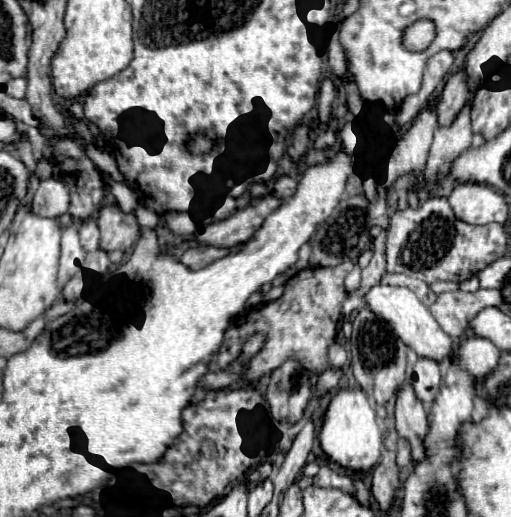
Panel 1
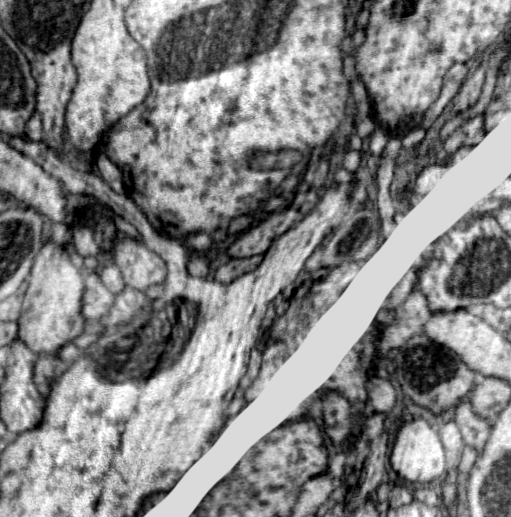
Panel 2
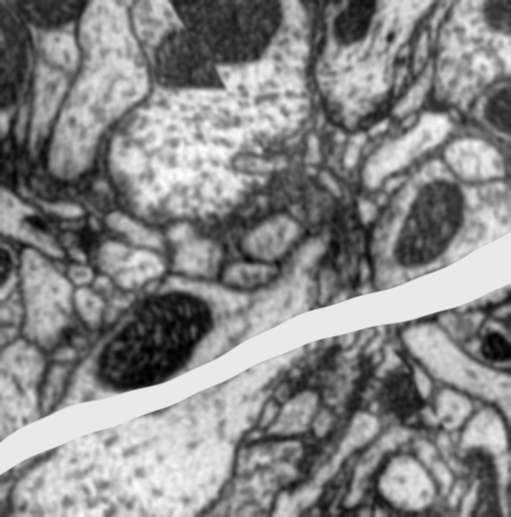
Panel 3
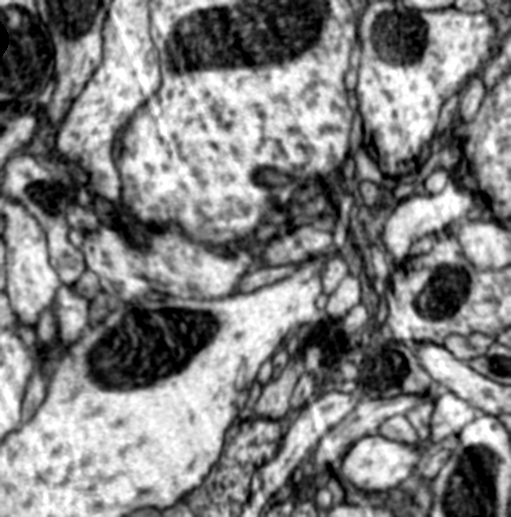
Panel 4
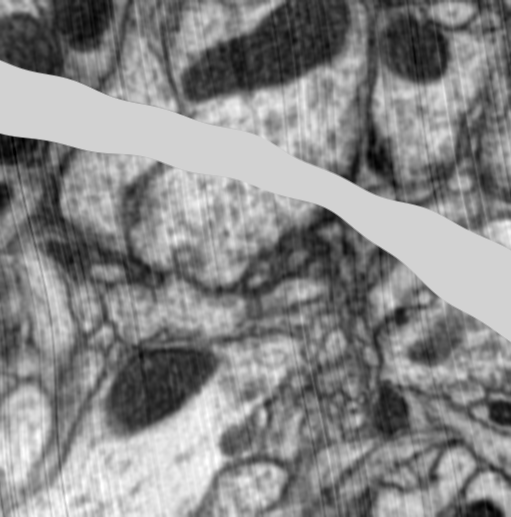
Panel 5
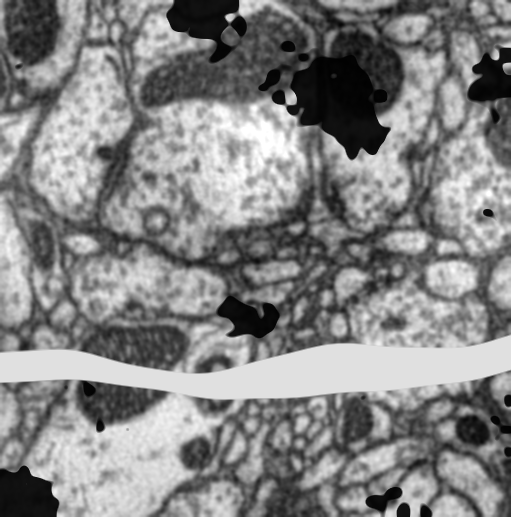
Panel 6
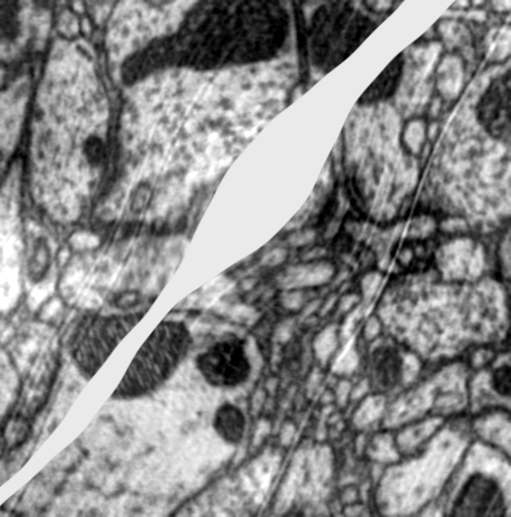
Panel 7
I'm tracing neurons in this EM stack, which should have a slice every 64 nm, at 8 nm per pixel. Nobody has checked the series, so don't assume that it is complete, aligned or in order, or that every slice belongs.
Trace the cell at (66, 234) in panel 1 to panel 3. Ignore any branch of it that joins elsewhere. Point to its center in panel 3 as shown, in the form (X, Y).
(90, 306)

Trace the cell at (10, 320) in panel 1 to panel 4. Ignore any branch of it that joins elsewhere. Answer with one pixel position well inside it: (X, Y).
(31, 282)

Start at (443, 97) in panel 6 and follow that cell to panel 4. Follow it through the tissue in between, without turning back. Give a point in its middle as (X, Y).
(474, 95)

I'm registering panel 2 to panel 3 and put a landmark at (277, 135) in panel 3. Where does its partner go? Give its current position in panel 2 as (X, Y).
(313, 142)

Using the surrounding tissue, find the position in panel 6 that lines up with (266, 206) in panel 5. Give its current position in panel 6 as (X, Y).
(234, 189)

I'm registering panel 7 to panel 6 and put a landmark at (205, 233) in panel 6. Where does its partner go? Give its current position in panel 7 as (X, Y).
(180, 194)

